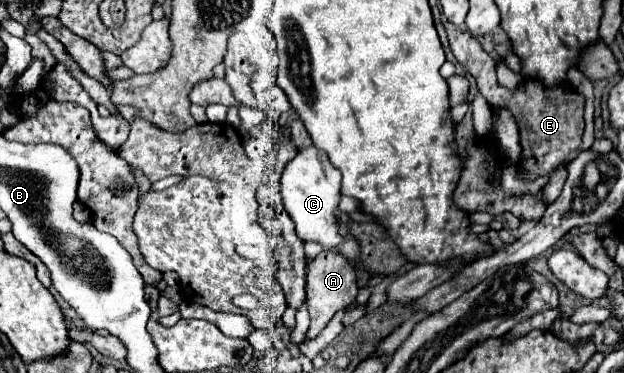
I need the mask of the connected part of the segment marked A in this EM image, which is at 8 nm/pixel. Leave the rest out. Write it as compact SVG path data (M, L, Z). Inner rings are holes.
M324 250L316 258L308 260L308 272L306 272L306 302L310 312L310 330L306 334L306 340L316 338L332 320L332 316L352 304L358 296L358 274L356 268L342 258L336 250Z

